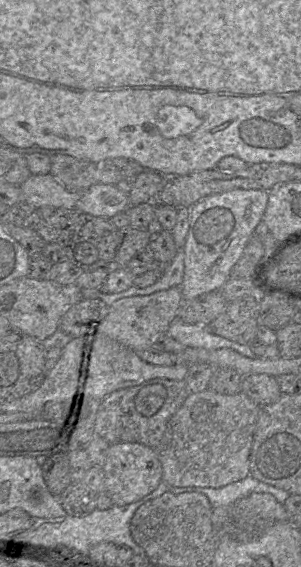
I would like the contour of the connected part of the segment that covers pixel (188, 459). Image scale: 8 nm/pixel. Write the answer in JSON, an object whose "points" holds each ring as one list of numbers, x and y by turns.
{"points":[[206,389,201,392,191,393,179,410,169,420,164,436,158,447,155,448,163,470,163,481,172,487,220,488,246,478,248,475,250,475,250,453,259,410,260,406,242,392,236,393,234,395,225,395,214,392,211,389]]}

